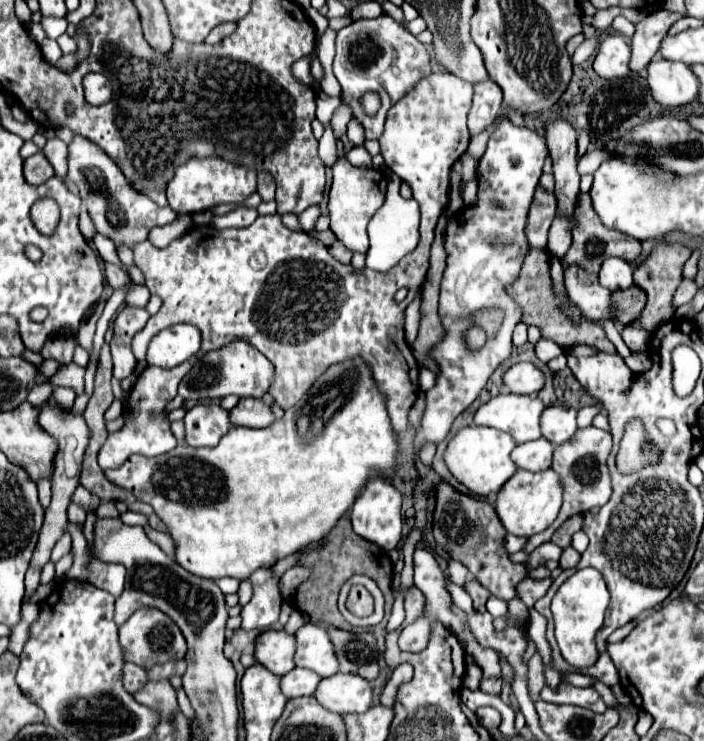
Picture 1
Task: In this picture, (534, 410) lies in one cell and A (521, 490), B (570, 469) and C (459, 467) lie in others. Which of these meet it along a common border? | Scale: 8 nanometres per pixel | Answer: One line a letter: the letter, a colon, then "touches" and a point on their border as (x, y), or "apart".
A: apart
B: apart
C: touches (498, 430)

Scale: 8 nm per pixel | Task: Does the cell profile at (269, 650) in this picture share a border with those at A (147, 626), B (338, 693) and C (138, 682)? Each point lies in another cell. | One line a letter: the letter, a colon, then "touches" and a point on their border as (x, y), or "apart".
A: apart
B: apart
C: apart

